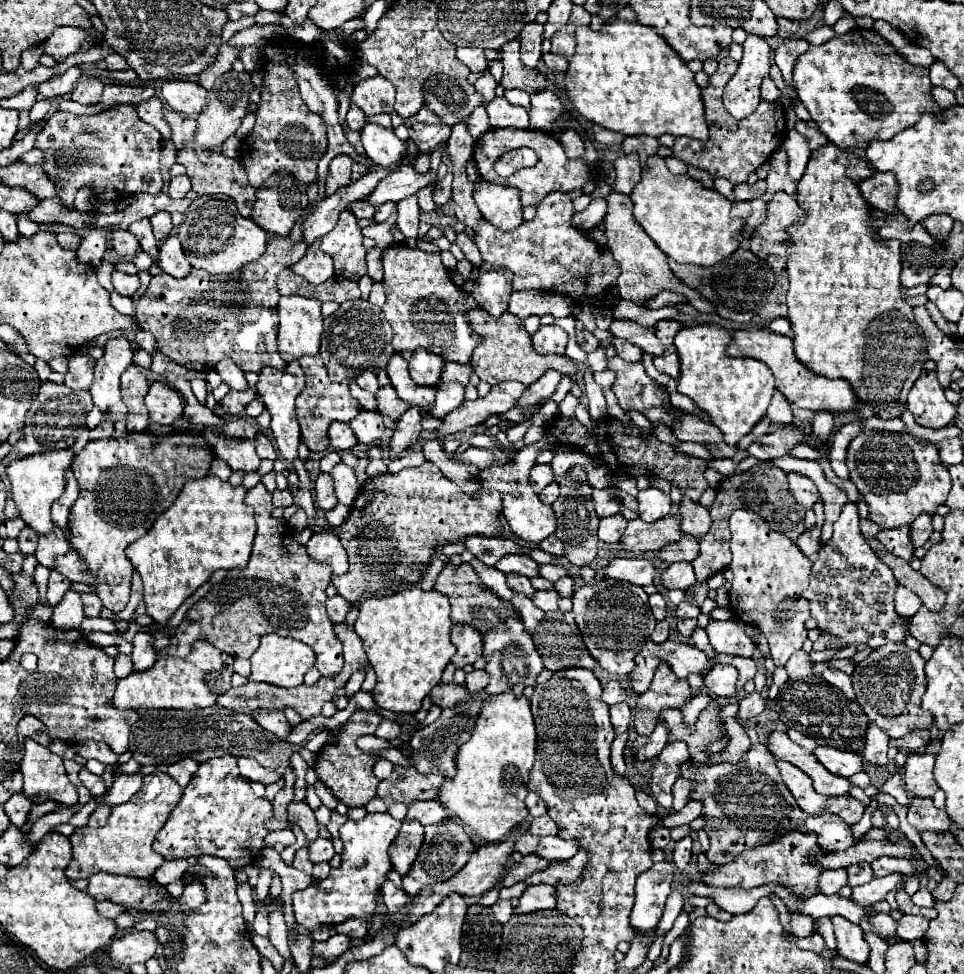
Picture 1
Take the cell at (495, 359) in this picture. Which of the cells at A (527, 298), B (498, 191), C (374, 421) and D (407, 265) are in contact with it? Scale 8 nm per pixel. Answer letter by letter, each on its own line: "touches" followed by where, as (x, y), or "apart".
A: touches (515, 315)
B: apart
C: apart
D: touches (474, 330)

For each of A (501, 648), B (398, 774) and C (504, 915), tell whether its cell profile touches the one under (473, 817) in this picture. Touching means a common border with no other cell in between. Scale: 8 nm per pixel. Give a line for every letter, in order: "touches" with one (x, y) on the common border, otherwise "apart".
A: touches (502, 691)
B: touches (437, 790)
C: apart

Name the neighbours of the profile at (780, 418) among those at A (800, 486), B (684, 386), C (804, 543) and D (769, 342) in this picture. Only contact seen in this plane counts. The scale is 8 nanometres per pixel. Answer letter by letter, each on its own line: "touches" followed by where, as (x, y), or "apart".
A: apart
B: touches (769, 402)
C: apart
D: touches (784, 397)

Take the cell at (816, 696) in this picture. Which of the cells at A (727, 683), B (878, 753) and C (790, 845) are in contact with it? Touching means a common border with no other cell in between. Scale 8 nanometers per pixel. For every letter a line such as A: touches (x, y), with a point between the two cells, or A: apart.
A: apart
B: touches (865, 738)
C: apart

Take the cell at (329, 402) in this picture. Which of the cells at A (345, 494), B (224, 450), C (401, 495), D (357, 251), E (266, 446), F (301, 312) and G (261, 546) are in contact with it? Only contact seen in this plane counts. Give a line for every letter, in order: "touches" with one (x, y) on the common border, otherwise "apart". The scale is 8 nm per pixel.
A: apart
B: apart
C: apart
D: apart
E: apart
F: touches (307, 354)
G: apart

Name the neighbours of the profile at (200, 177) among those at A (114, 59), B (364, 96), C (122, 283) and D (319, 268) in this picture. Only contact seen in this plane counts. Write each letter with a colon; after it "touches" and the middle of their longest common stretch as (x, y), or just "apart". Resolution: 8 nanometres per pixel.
A: apart
B: apart
C: apart
D: apart

